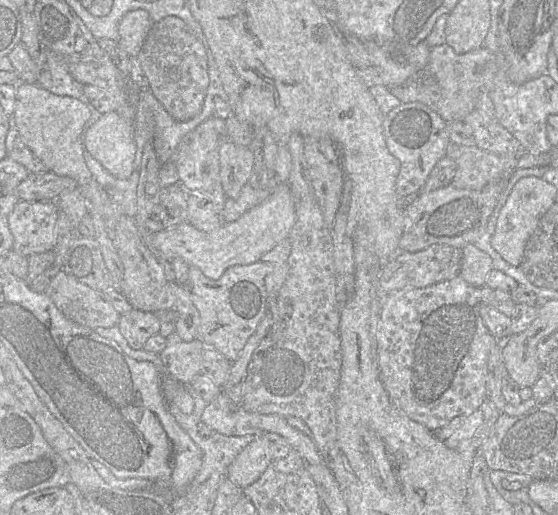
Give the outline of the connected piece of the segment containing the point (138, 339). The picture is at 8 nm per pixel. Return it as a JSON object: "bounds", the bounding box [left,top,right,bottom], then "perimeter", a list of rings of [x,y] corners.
{"bounds":[117,309,162,348],"perimeter":[[[133,309],[121,315],[117,324],[130,347],[144,348],[147,340],[160,333],[162,320],[158,314]]]}

